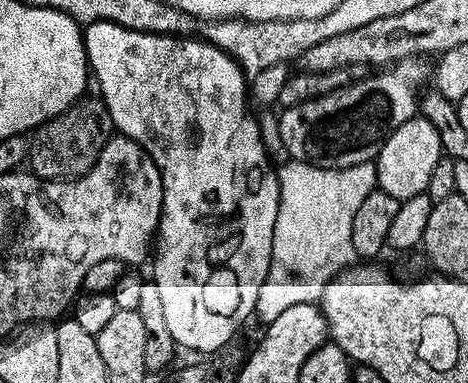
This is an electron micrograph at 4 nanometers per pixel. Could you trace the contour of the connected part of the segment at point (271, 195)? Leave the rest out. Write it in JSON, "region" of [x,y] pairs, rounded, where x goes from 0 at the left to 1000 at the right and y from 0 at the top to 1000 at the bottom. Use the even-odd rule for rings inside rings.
{"region":[[[197,57],[182,70],[184,159],[190,191],[214,209],[216,261],[231,282],[244,316],[244,337],[263,360],[280,360],[306,381],[323,418],[346,454],[346,572],[338,580],[335,629],[346,629],[338,676],[329,684],[325,734],[342,752],[342,794],[350,794],[359,856],[368,864],[374,896],[397,914],[425,914],[449,924],[472,903],[483,903],[500,883],[500,869],[526,841],[526,828],[543,820],[543,796],[556,773],[556,752],[577,708],[585,587],[598,533],[594,460],[588,436],[577,436],[568,415],[568,371],[547,311],[526,279],[530,269],[530,204],[519,193],[502,151],[489,151],[470,125],[427,99],[376,99],[368,89],[318,89],[265,73],[241,57]]]}

